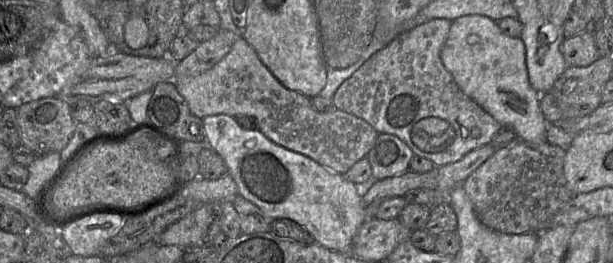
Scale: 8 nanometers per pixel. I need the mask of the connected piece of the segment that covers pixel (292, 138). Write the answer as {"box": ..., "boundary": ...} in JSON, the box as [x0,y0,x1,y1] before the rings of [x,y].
{"box":[173,36,379,174],"boundary":[[[242,36],[236,40],[230,52],[208,71],[197,76],[174,78],[173,80],[178,93],[186,101],[194,116],[200,119],[217,114],[231,117],[251,116],[256,119],[258,130],[273,143],[307,156],[338,174],[345,174],[357,161],[365,158],[379,134],[369,123],[345,111],[336,108],[329,112],[315,110],[311,98],[285,88],[272,75]]]}

